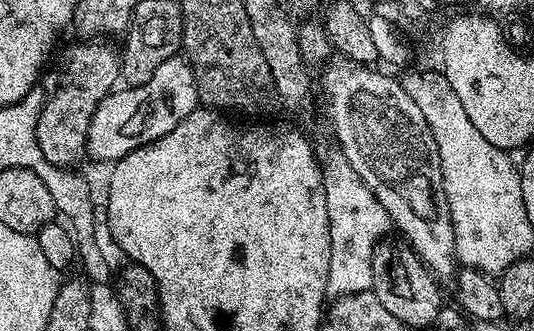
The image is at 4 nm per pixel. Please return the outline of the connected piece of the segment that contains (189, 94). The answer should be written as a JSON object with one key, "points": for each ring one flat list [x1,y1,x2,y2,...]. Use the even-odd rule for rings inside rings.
{"points":[[181,55,168,58,144,82,144,86,119,87,105,96,92,116,86,139,86,151,89,159,123,160,132,150,140,146,148,146,156,142,156,138,164,138,168,130,176,130,176,126,188,114,192,114,199,107,196,78,189,63],[122,88,122,89,121,89]]}

